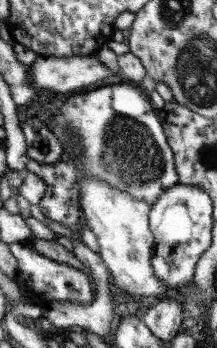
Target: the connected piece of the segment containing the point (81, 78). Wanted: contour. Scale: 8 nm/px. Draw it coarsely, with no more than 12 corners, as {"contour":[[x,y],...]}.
{"contour":[[95,55],[38,56],[33,86],[65,93],[114,75]]}

